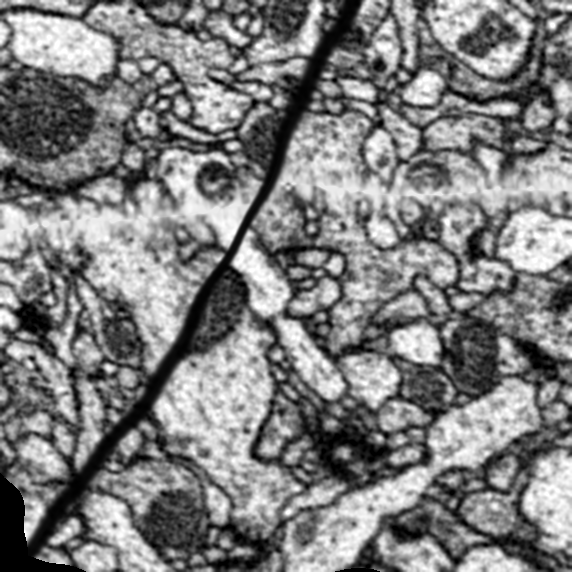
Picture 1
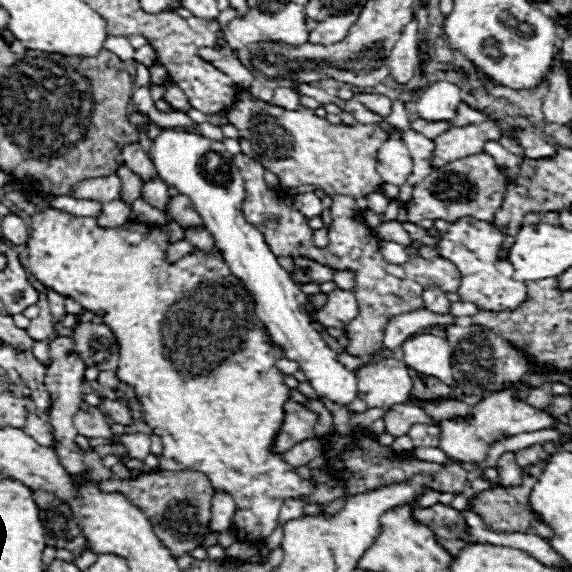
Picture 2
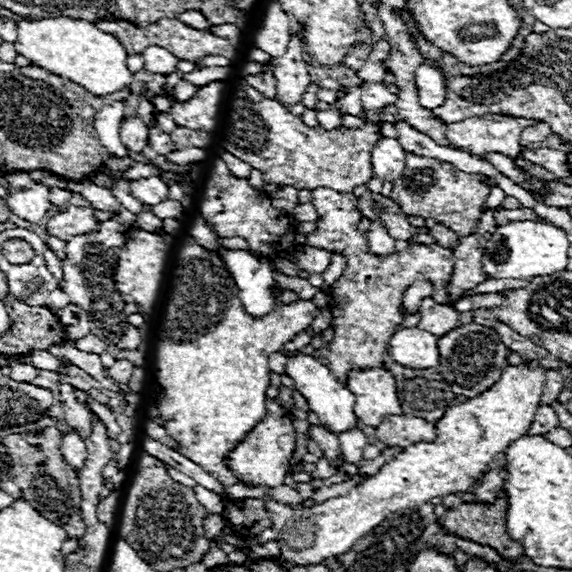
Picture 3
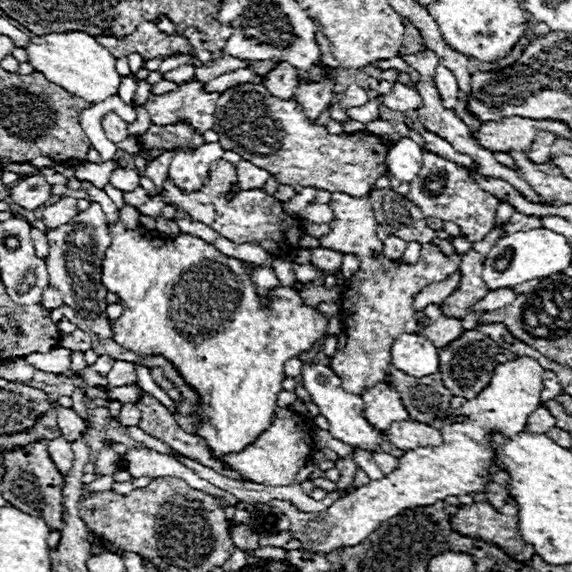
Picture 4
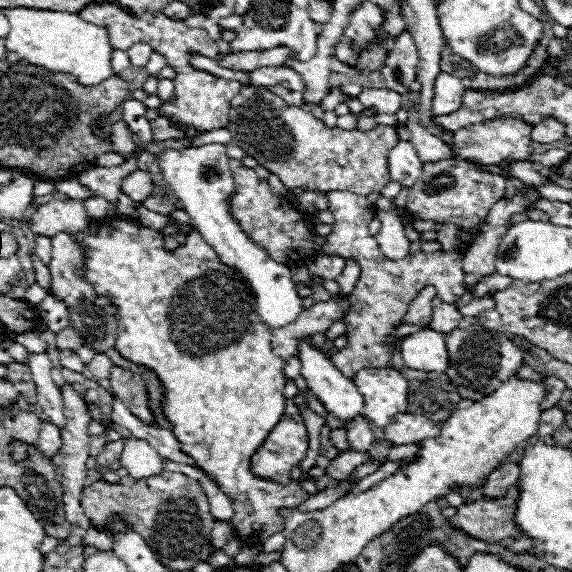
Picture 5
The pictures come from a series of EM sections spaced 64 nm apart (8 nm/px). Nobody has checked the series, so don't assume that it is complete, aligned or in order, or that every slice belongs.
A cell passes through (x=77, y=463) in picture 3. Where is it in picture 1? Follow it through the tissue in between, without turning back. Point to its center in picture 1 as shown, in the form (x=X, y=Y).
(x=64, y=439)

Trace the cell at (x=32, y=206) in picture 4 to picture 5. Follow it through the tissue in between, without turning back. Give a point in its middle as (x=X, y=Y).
(x=11, y=203)

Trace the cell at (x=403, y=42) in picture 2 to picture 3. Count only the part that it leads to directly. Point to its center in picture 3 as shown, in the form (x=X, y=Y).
(x=376, y=69)

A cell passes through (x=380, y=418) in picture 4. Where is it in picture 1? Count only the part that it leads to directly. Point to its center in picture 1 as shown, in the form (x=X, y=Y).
(x=370, y=376)

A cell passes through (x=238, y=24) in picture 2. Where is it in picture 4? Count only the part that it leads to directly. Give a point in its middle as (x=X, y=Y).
(x=271, y=29)

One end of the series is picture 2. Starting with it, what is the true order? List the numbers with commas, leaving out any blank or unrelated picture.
2, 1, 5, 3, 4

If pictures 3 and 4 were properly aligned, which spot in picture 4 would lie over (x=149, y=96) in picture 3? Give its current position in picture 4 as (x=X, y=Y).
(x=131, y=96)

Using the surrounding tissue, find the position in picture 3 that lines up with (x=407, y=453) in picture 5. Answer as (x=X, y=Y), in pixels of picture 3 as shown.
(x=399, y=450)

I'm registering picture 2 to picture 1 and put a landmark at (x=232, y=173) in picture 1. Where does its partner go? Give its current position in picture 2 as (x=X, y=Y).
(x=228, y=160)

